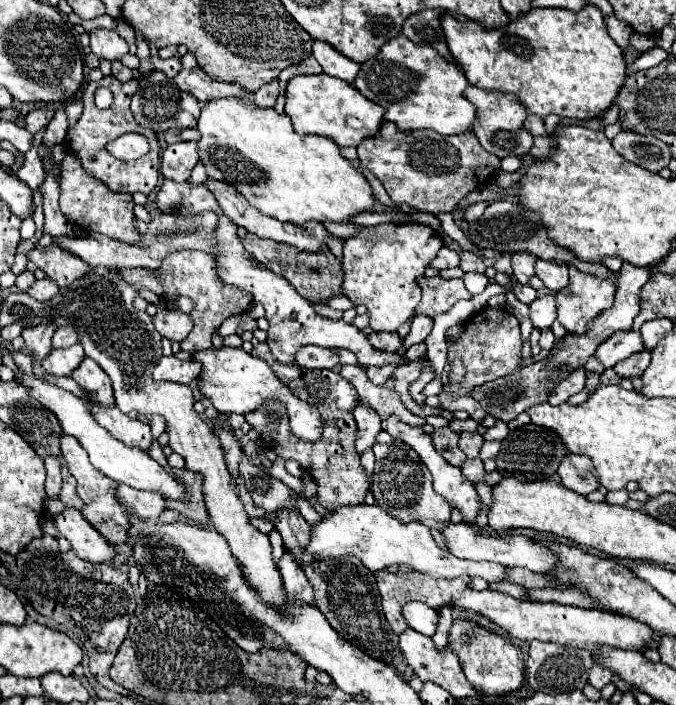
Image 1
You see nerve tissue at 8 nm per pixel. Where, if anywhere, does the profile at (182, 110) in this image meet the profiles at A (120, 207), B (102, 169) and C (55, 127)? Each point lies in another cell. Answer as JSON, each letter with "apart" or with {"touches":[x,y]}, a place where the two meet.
{"A":"apart","B":{"touches":[132,114]},"C":"apart"}

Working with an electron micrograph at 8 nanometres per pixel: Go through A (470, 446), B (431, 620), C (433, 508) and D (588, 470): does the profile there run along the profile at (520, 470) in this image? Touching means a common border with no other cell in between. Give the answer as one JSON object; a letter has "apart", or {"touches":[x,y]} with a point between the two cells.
{"A":"apart","B":"apart","C":"apart","D":{"touches":[559,464]}}

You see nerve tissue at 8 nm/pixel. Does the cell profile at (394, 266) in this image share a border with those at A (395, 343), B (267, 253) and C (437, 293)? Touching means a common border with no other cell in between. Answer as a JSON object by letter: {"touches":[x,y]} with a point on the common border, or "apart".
{"A":{"touches":[384,331]},"B":{"touches":[342,277]},"C":{"touches":[420,293]}}

